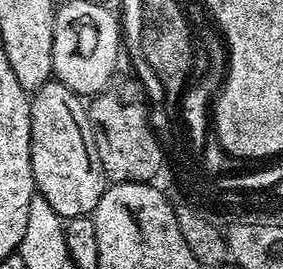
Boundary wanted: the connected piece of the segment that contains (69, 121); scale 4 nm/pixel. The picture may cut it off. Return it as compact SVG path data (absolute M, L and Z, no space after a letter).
M56 82L44 84L31 100L33 106L33 177L37 183L38 193L65 222L78 220L81 216L92 217L99 202L107 191L107 181L103 162L99 158L97 133L89 120L86 101L76 96L71 89Z

